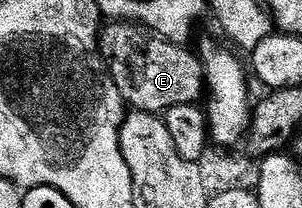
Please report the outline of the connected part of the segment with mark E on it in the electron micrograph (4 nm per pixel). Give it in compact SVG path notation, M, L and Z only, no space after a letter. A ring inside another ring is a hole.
M112 21L103 26L100 34L100 53L108 64L110 75L122 95L125 106L131 107L137 113L163 115L170 107L197 104L205 96L206 82L204 68L199 56L188 50L189 46L175 41L166 41L156 36L150 29L145 29L139 23Z

